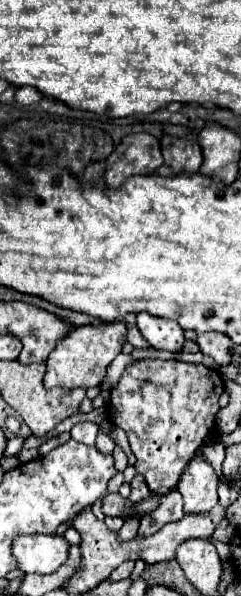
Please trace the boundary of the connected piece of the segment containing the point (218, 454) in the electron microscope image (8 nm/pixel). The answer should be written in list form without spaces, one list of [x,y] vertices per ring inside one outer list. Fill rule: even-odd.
[[[207,444],[199,450],[199,454],[213,466],[215,474],[221,476],[221,464],[225,460],[225,446],[223,444]]]

